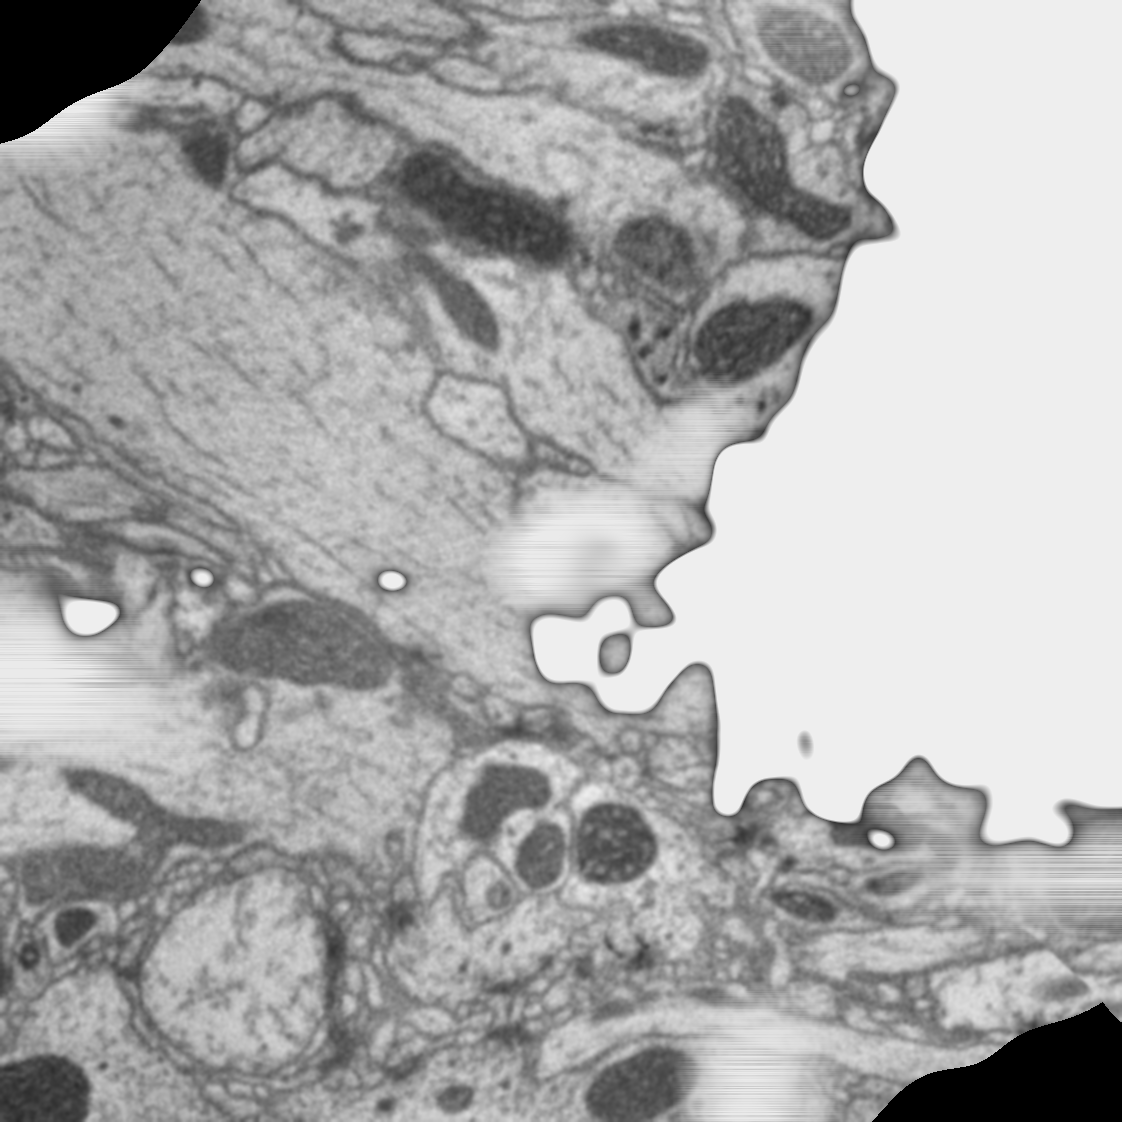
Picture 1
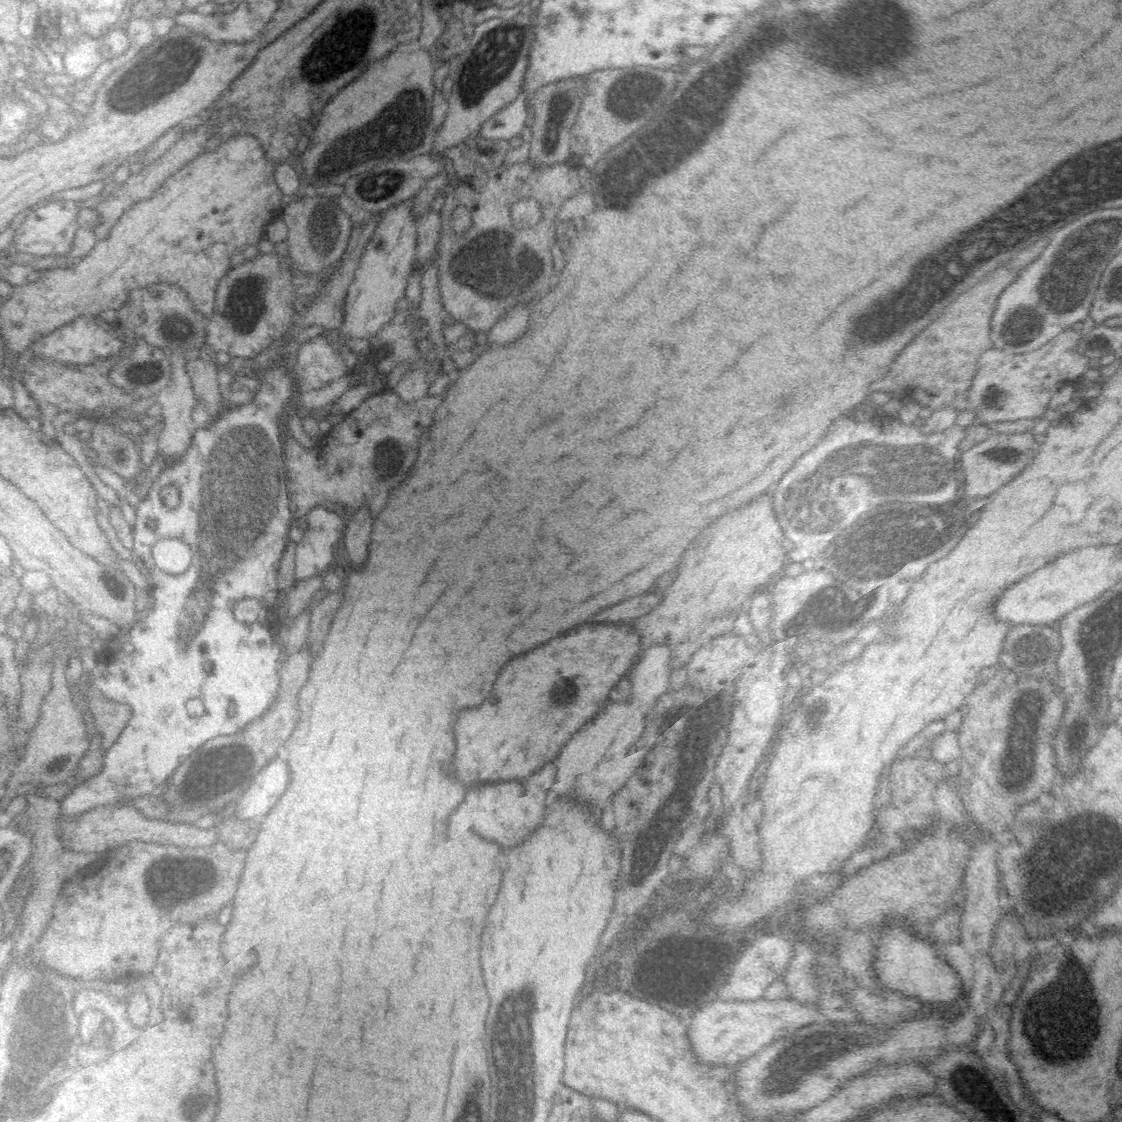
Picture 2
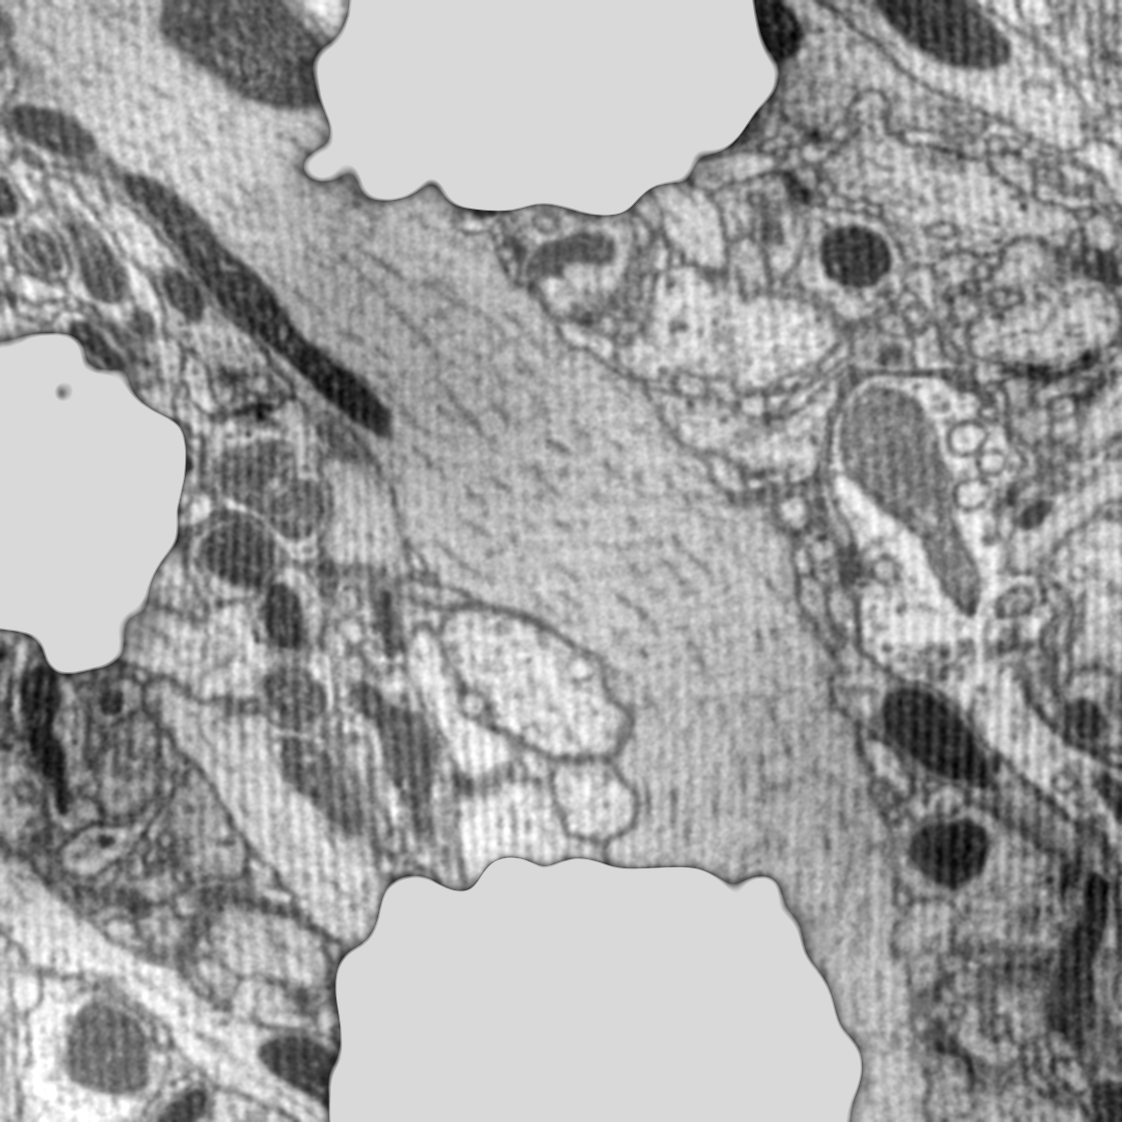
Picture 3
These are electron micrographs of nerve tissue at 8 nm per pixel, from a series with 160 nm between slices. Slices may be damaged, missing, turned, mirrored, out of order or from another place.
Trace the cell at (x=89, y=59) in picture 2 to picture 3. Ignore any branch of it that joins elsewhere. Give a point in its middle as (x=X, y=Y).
(x=1037, y=12)

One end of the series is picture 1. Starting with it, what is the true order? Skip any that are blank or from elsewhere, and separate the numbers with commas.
1, 3, 2

